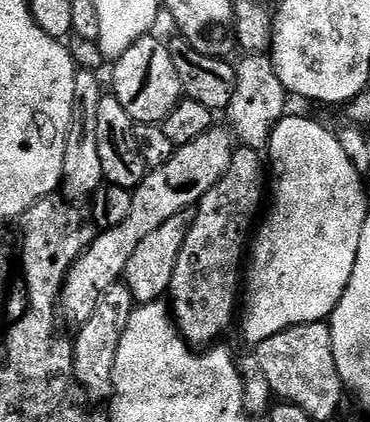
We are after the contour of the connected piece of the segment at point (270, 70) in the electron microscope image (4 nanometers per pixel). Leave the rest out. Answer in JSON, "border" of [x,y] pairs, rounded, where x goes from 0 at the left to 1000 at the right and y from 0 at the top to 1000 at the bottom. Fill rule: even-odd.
{"border":[[[678,126],[649,152],[638,152],[635,180],[641,201],[632,206],[630,235],[614,251],[608,273],[619,306],[635,334],[654,348],[708,360],[730,346],[738,301],[768,280],[781,237],[781,220],[759,201],[749,182],[746,159],[730,133],[711,126]]]}

